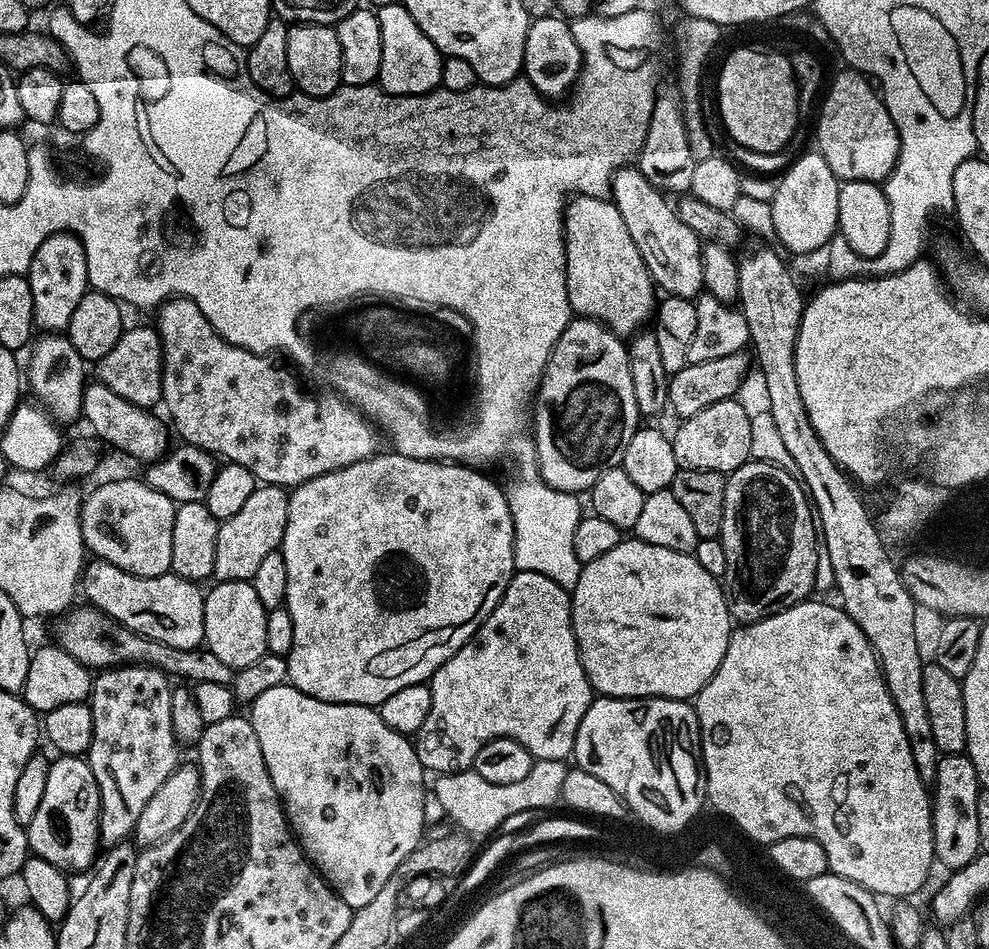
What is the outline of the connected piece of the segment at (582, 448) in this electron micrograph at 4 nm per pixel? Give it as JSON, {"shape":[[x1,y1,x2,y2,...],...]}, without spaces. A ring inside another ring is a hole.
{"shape":[[569,320,566,330,562,330,562,338,558,338,546,362,544,375,534,393,534,404,535,400,536,413,532,416,536,423,535,465,541,478,561,494,587,493,605,470,617,467,623,461,626,446,642,420,634,398,634,382,625,341,597,320]]}

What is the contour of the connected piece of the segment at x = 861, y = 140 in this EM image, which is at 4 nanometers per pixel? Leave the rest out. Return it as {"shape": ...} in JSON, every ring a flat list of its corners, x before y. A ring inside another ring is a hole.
{"shape":[[855,70,844,71,848,72,842,73,832,85,827,85,824,105,823,100,819,105,821,108,820,117,816,120,815,147,820,156,826,158,826,166,834,170,837,180,883,182,894,170,900,153,898,130,880,93,867,85,866,75]]}

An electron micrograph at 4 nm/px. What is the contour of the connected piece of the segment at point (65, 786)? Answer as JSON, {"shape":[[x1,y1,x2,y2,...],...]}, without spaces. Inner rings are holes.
{"shape":[[57,755,48,766,46,790,34,818,26,826,31,855,54,862,64,872,87,873,98,859,100,842,100,791,84,756]]}

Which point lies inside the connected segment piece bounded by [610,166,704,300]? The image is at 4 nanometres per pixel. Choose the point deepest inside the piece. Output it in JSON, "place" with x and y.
{"place":[671,250]}

